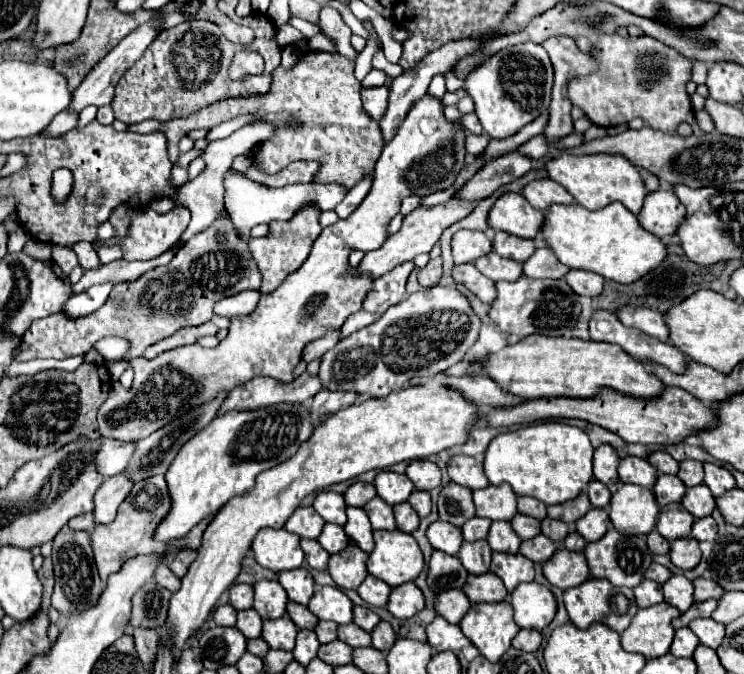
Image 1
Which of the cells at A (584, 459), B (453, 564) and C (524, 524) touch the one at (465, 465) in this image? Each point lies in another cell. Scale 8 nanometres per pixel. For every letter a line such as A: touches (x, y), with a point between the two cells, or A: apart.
A: touches (485, 474)
B: apart
C: apart

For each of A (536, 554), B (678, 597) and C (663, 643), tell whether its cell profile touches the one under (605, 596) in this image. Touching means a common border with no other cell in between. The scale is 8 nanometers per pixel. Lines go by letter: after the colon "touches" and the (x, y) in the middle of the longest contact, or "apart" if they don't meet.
A: apart
B: apart
C: touches (630, 622)

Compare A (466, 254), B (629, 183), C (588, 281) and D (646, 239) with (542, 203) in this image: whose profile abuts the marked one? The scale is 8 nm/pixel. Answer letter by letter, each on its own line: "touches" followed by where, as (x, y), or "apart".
A: apart
B: touches (563, 187)
C: apart
D: touches (558, 203)

